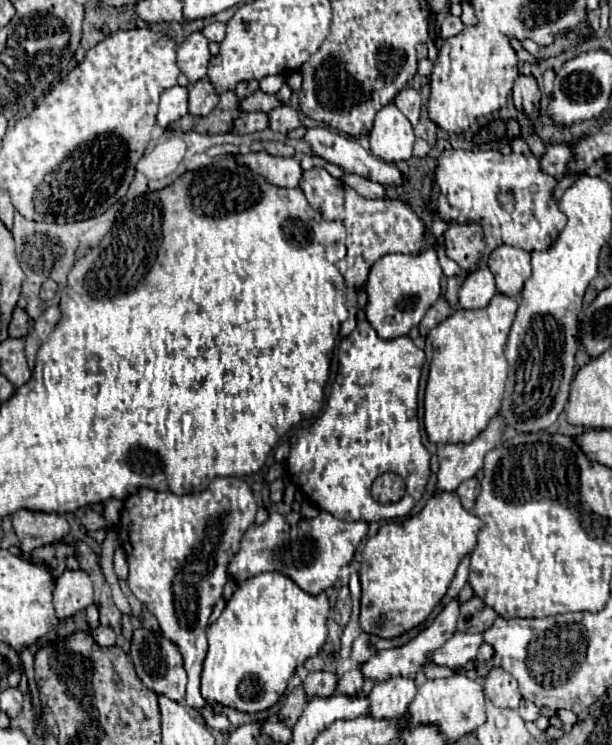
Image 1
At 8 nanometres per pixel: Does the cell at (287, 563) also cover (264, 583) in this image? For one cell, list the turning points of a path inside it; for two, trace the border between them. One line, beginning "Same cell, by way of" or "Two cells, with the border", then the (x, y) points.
Two cells, with the border (239, 583), (257, 574), (278, 572), (287, 576), (287, 578), (291, 578), (307, 594), (318, 596), (319, 594), (327, 593)

